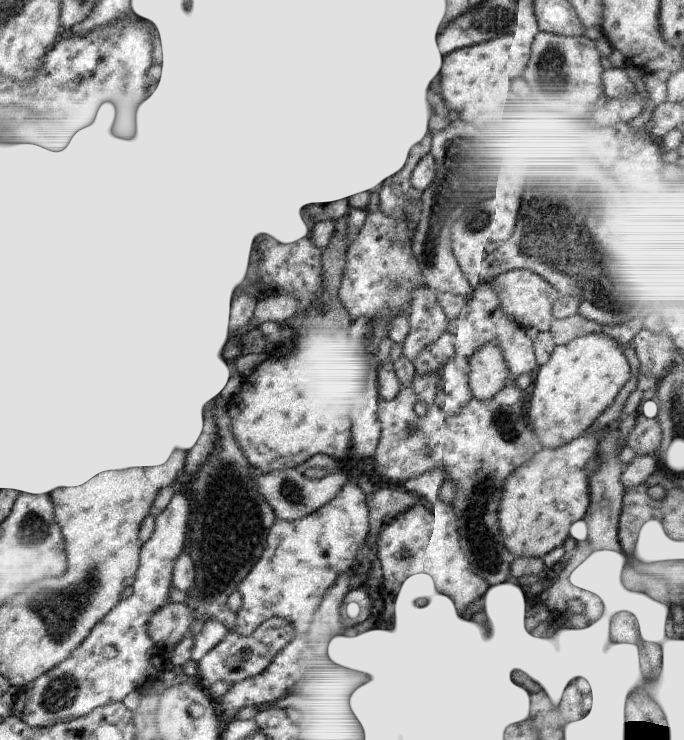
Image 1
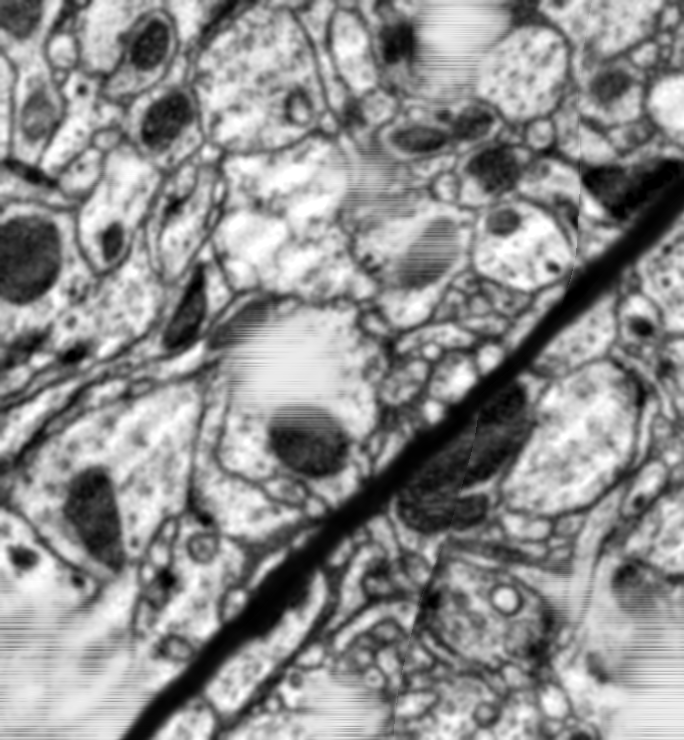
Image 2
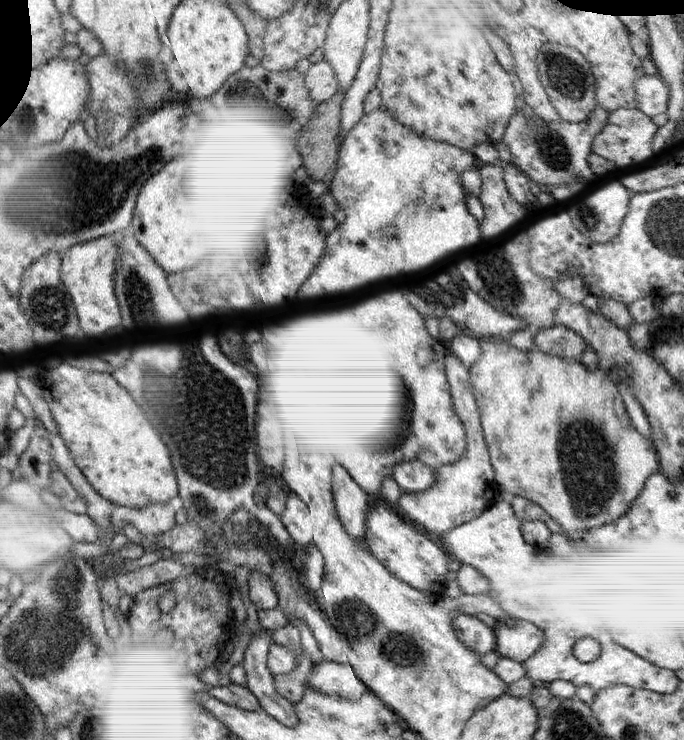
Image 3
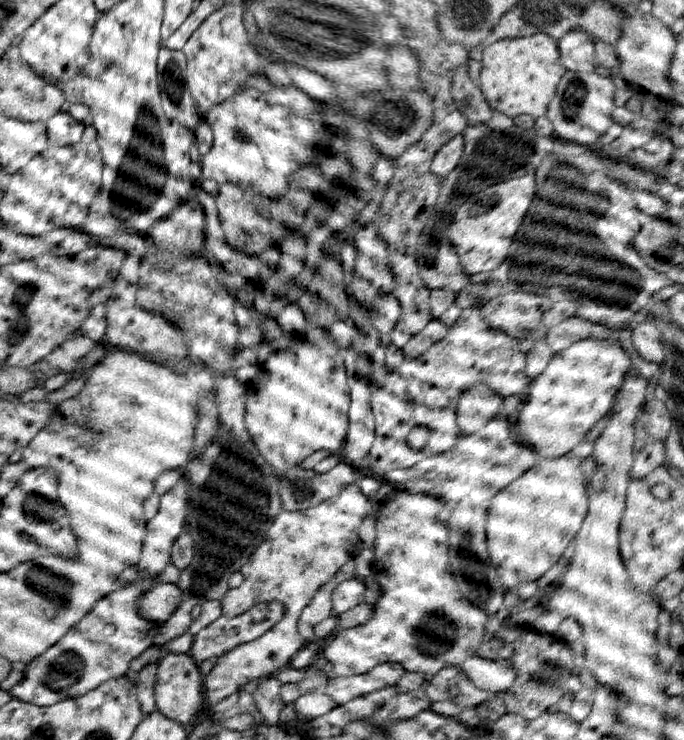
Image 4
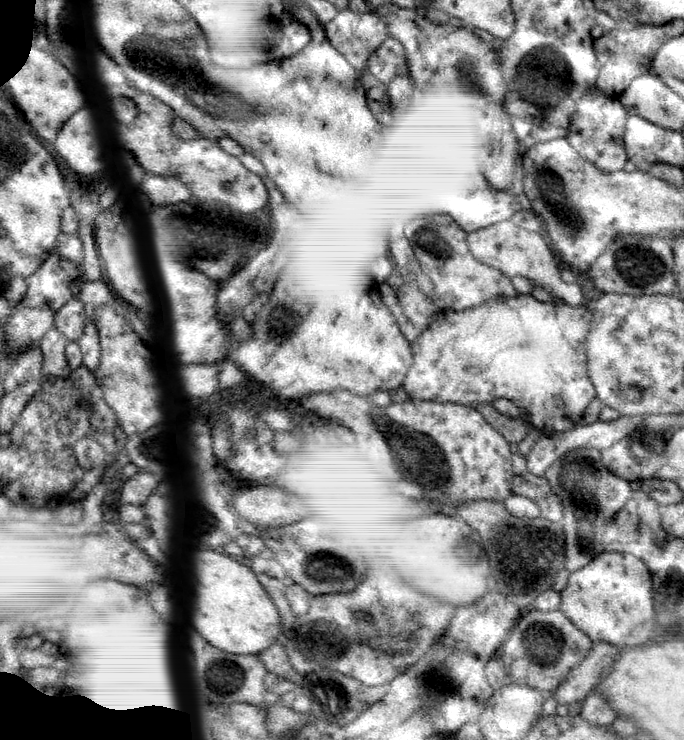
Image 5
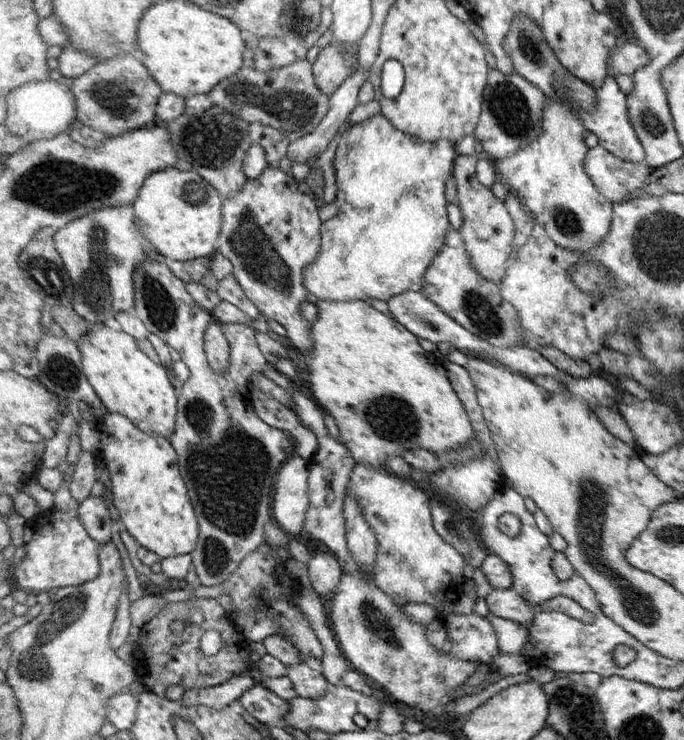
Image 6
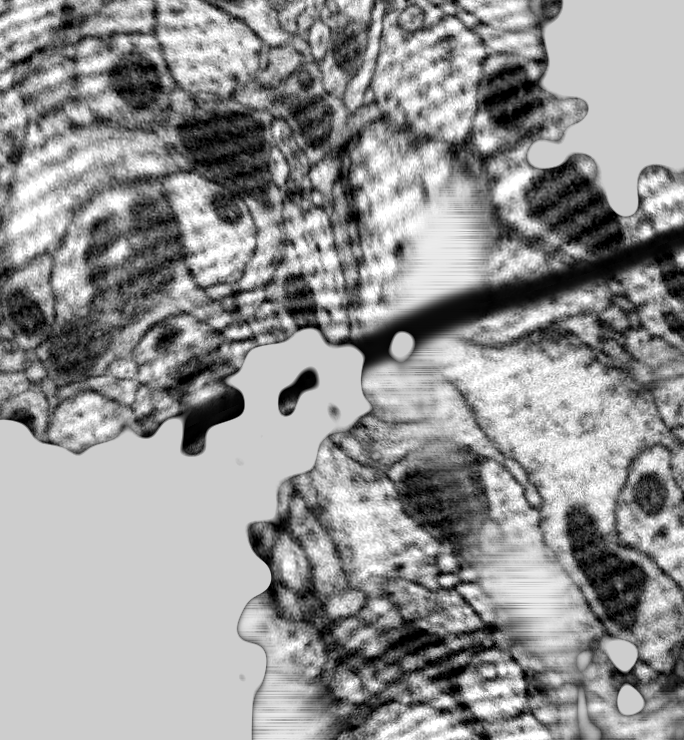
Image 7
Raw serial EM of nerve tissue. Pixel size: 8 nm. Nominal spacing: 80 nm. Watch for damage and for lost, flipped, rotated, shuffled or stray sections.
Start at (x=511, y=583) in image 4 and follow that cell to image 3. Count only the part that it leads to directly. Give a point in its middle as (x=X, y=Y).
(x=109, y=439)

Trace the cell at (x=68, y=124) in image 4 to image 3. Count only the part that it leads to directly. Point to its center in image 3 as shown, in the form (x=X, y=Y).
(x=624, y=143)

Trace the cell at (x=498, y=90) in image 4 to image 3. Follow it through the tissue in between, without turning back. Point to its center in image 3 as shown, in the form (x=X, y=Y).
(x=206, y=42)

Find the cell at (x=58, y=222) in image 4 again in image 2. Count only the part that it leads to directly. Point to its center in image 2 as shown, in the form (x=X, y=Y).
(x=83, y=174)

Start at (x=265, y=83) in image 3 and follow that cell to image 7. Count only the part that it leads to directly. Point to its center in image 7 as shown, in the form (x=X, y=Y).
(x=313, y=120)

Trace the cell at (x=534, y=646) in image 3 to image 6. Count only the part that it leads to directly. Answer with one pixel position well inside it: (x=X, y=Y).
(x=511, y=635)

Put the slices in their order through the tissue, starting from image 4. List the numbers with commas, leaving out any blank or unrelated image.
4, 1, 7, 5, 6, 2, 3

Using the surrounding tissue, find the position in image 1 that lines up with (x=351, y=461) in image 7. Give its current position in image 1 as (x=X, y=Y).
(x=302, y=520)

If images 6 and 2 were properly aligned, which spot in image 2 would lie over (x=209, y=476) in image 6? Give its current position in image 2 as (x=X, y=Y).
(x=485, y=429)

